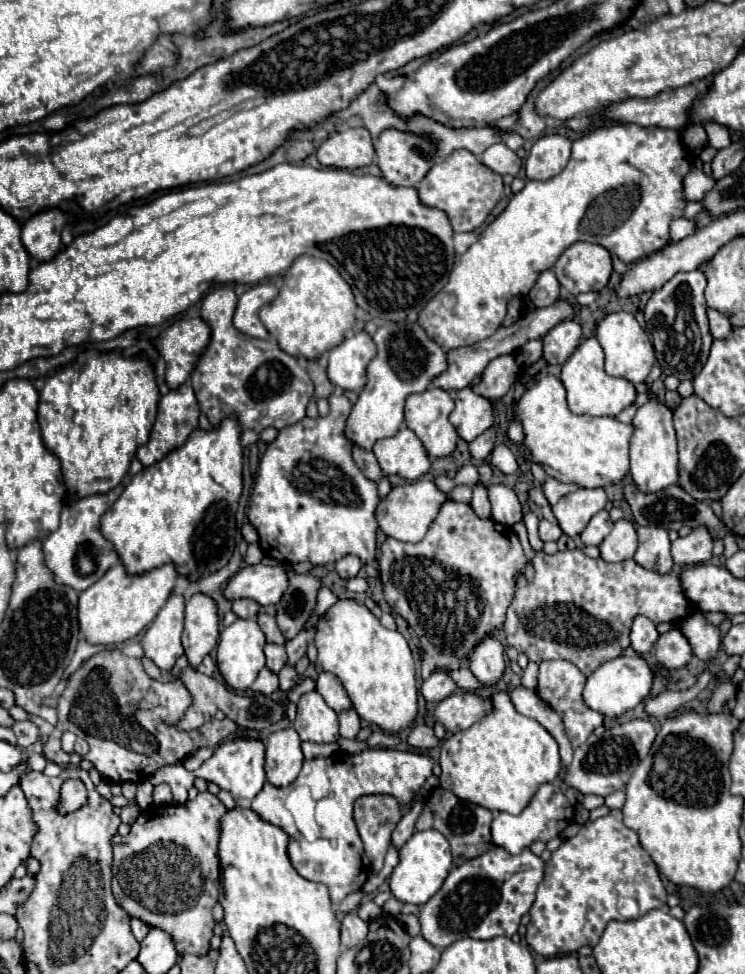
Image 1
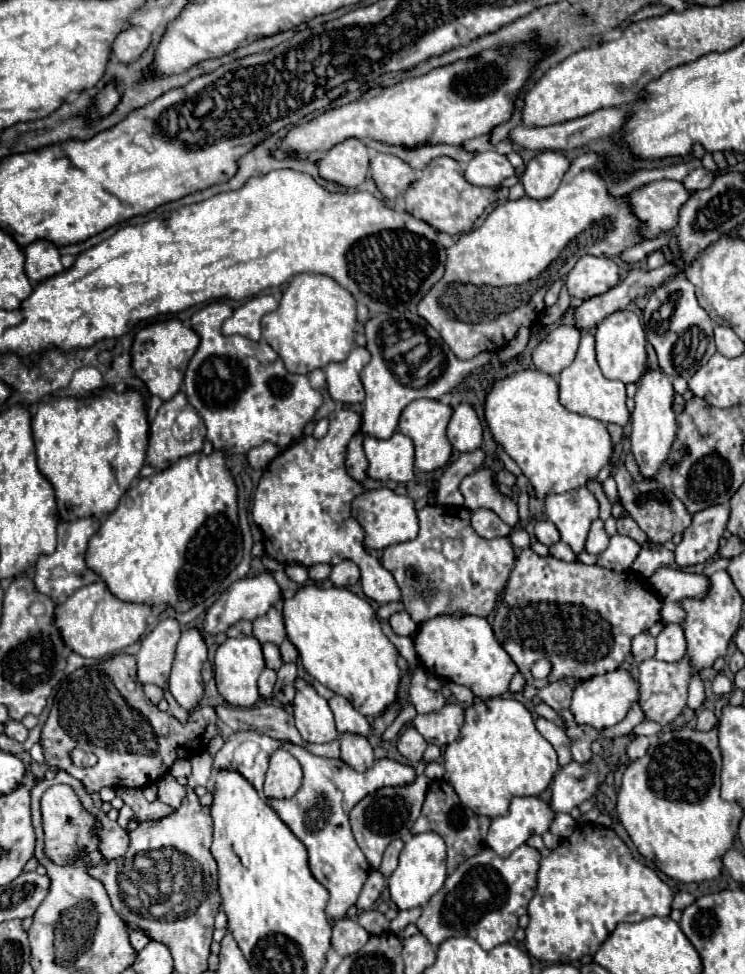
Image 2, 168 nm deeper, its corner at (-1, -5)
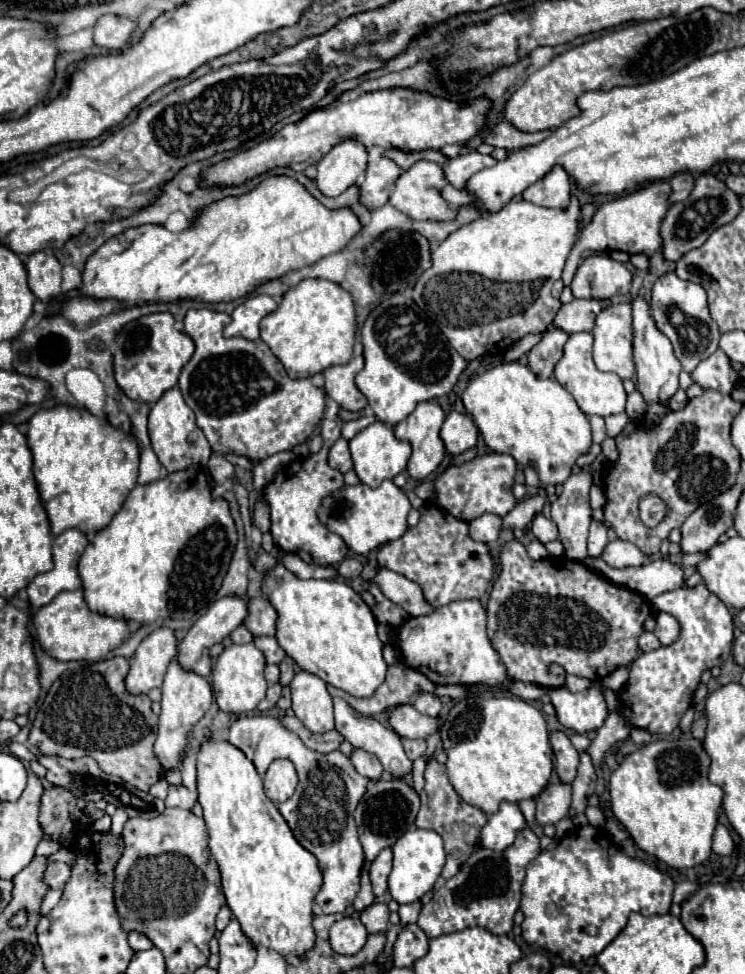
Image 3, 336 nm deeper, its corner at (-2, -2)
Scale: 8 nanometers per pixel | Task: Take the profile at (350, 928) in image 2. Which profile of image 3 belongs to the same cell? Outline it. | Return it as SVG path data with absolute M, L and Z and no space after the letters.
M342 917L330 927L330 945L340 955L356 955L368 939L368 931L358 917Z

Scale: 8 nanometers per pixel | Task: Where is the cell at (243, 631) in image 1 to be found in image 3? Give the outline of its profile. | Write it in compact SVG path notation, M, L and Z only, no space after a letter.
M232 643L226 647L212 671L212 691L216 695L216 703L222 711L230 713L248 713L254 711L256 705L264 699L266 695L266 679L264 679L264 655L260 649L256 649L254 643L244 643L236 645Z

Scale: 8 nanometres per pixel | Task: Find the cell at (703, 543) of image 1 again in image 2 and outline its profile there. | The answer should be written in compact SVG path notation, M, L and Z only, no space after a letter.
M717 504L693 514L691 524L683 530L683 540L675 548L679 566L707 562L719 548L719 538L727 528L729 506Z

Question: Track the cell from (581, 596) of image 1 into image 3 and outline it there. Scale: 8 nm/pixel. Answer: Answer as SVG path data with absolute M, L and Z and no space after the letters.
M520 541L504 545L500 555L502 573L496 579L488 601L488 637L506 665L508 677L514 681L536 683L540 687L562 687L564 677L548 673L550 663L560 663L566 673L598 681L608 677L618 667L628 667L638 655L638 637L644 631L644 621L652 615L650 601L632 589L624 589L588 569L582 561L564 557L546 557L532 561Z

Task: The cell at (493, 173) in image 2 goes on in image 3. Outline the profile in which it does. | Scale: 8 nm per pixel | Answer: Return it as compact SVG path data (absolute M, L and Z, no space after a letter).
M470 151L466 155L450 159L450 163L444 167L444 171L446 171L448 183L452 183L456 189L466 189L466 183L474 173L482 171L484 167L492 167L494 163L496 163L496 159L492 155L482 155L478 151Z

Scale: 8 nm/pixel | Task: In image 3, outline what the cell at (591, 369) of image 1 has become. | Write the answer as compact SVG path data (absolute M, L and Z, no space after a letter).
M572 333L564 345L564 357L558 361L554 369L554 377L576 399L578 407L586 415L618 415L624 411L626 405L626 391L622 387L622 379L616 373L602 373L596 369L592 361L592 343L592 333Z

